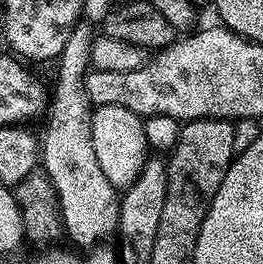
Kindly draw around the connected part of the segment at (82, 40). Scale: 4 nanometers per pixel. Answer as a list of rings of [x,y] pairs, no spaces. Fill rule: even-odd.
[[[77,21],[68,31],[68,40],[58,60],[60,80],[56,83],[56,92],[51,92],[50,102],[46,107],[48,128],[42,131],[42,171],[52,182],[60,199],[63,230],[67,238],[76,243],[100,243],[107,235],[115,236],[120,225],[120,195],[118,188],[106,181],[102,169],[98,165],[98,157],[94,154],[94,137],[92,136],[92,102],[84,91],[84,77],[93,66],[93,51],[98,38],[98,31],[85,21]]]

